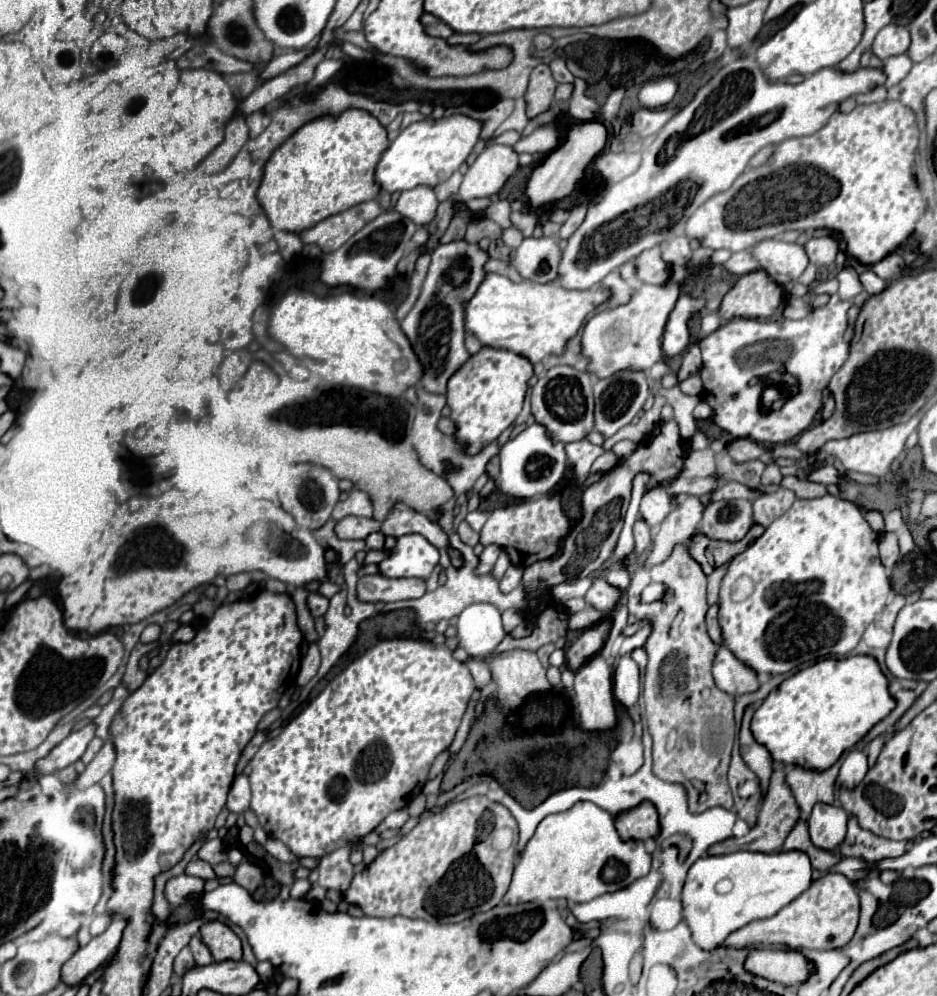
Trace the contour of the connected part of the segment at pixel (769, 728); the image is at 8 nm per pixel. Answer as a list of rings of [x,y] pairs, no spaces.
[[[856,655],[846,659],[824,659],[784,679],[764,699],[752,717],[752,735],[758,743],[766,745],[774,761],[792,763],[804,769],[828,769],[828,765],[834,765],[840,755],[854,747],[876,723],[888,717],[894,707],[896,701],[890,695],[888,679],[880,671],[880,665],[874,657]]]

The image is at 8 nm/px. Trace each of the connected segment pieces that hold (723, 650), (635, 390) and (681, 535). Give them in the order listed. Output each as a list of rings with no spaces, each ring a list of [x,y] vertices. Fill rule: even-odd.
[[[720,645],[718,649],[712,675],[716,685],[732,697],[754,693],[760,687],[758,675],[752,673],[752,669],[748,669],[748,665],[744,665],[726,645]]]
[[[626,369],[626,371],[614,373],[612,377],[600,379],[594,385],[596,429],[604,437],[614,435],[618,429],[622,429],[624,425],[628,425],[640,413],[646,397],[648,397],[648,377],[646,377],[646,371],[630,371],[630,369]]]
[[[690,495],[684,501],[680,501],[680,505],[672,509],[670,515],[664,519],[664,523],[654,531],[652,547],[644,561],[644,567],[654,567],[666,561],[676,545],[690,539],[702,519],[702,509],[704,501],[700,497]]]

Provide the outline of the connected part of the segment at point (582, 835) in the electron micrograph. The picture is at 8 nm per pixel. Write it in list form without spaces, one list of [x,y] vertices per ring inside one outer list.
[[[580,801],[572,809],[556,815],[548,815],[536,829],[534,837],[528,841],[522,857],[518,857],[512,885],[504,897],[504,903],[508,905],[518,905],[518,903],[528,903],[528,901],[546,901],[546,899],[558,899],[564,897],[570,903],[586,903],[594,897],[606,895],[606,893],[616,893],[628,885],[632,885],[636,879],[646,877],[652,867],[652,855],[646,853],[642,841],[620,841],[614,819],[600,809],[594,803]]]

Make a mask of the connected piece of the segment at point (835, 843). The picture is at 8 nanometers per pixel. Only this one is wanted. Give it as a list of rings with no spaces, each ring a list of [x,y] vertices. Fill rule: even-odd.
[[[818,803],[808,819],[812,843],[824,851],[838,849],[840,841],[844,841],[846,823],[848,823],[848,813],[842,807]]]

